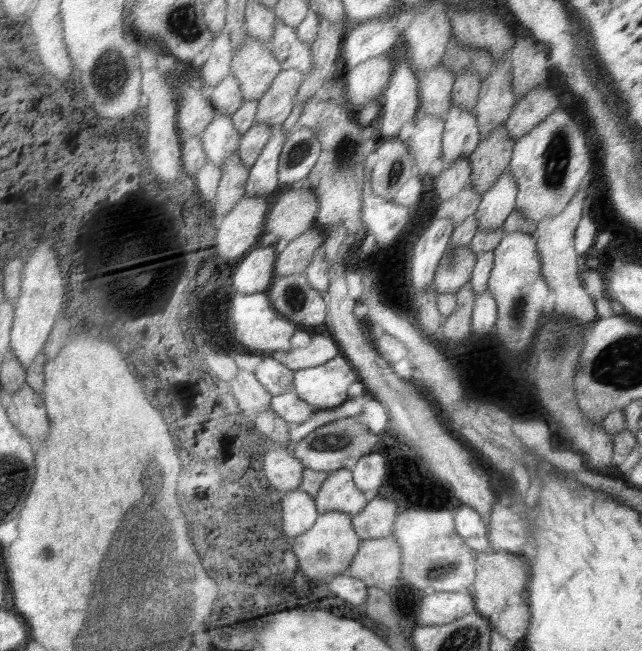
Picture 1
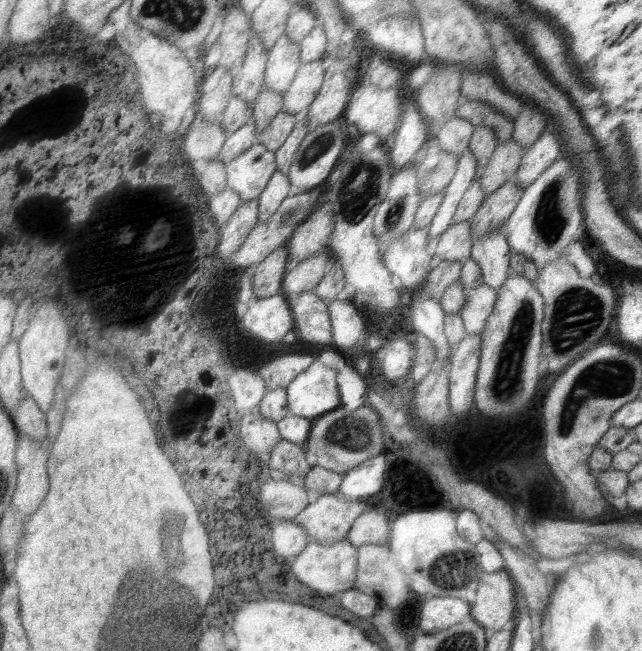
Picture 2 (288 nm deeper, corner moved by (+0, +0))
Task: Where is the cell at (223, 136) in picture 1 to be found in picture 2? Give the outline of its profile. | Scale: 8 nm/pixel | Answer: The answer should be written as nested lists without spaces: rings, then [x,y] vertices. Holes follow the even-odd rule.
[[[253,144],[249,150],[223,164],[227,172],[227,188],[235,190],[241,200],[259,198],[271,174],[277,170],[275,154],[267,152],[263,144]]]

